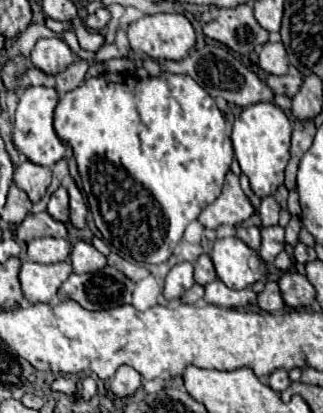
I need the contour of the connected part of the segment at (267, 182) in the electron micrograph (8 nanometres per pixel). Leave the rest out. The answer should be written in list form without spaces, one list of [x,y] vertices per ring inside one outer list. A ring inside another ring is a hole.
[[[254,103],[236,117],[232,125],[232,145],[234,155],[240,163],[242,173],[248,177],[252,191],[264,199],[268,195],[274,195],[276,189],[284,183],[284,169],[290,161],[288,149],[290,149],[290,135],[292,125],[284,111],[274,103]]]

